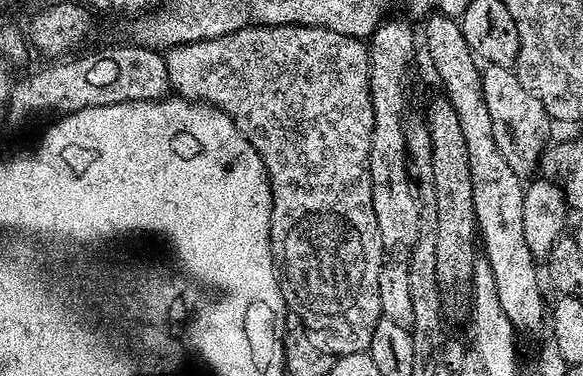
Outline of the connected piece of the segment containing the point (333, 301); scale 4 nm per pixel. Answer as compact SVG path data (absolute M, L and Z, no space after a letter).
M268 25L265 27L250 27L254 29L246 29L239 27L236 31L225 33L219 37L212 37L204 41L190 41L186 45L174 45L172 48L165 50L166 66L168 67L168 79L170 80L171 90L179 97L186 97L189 101L201 101L207 105L214 106L215 109L224 111L236 123L236 127L248 139L248 143L252 143L252 147L256 147L256 151L260 155L260 159L266 168L266 177L270 181L270 190L272 191L272 215L270 216L270 246L272 247L272 255L274 256L274 265L278 268L278 282L280 283L280 291L286 300L286 308L291 314L294 313L302 320L302 325L306 329L311 329L316 336L322 340L321 348L325 352L334 354L335 358L344 355L352 355L353 353L364 353L369 350L372 343L372 331L376 331L376 323L380 316L378 308L378 271L380 262L384 257L382 247L382 239L378 235L378 224L376 223L376 211L372 211L372 195L370 185L370 140L372 139L372 127L374 126L374 116L372 115L372 95L370 94L370 50L365 40L357 37L349 37L348 35L337 33L331 29L325 29L323 25Z

